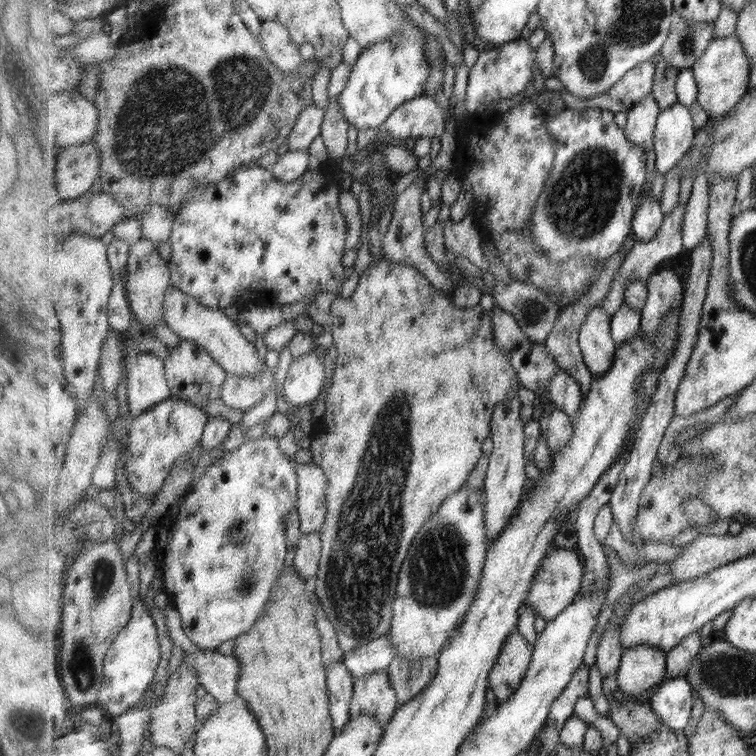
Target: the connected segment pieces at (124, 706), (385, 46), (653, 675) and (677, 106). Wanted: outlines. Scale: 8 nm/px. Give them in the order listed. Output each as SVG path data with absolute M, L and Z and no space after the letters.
M143 601L133 604L132 617L120 632L105 658L105 680L99 692L101 710L111 720L135 707L145 696L147 689L155 680L162 659L159 629L156 619Z
M407 19L405 26L401 27L393 37L371 46L360 54L352 66L346 89L339 95L339 105L343 107L345 117L357 130L384 128L385 121L395 109L405 102L423 95L425 84L431 74L431 63L426 57L426 43L423 38L425 38L425 28L417 25L417 22Z
M651 645L625 649L617 671L619 689L625 697L645 698L659 687L667 674L668 652Z
M677 101L673 106L661 111L654 137L653 171L647 182L643 184L643 190L641 190L641 196L637 200L635 209L643 203L647 193L651 192L650 182L655 172L666 175L672 168L679 165L683 157L689 155L698 130L693 121L690 107L683 103Z

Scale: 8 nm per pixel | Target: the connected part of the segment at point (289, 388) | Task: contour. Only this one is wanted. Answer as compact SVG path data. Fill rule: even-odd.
M322 350L309 351L301 357L293 357L293 362L287 371L284 384L280 387L280 392L285 395L285 402L297 407L310 405L313 400L323 391L323 384L327 380L327 366Z

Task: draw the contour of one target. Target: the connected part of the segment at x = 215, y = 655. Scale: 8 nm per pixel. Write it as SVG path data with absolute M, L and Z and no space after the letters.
M202 650L184 652L183 660L199 673L199 684L213 695L217 704L233 702L239 697L236 685L241 676L241 661L235 655L225 656L216 650Z

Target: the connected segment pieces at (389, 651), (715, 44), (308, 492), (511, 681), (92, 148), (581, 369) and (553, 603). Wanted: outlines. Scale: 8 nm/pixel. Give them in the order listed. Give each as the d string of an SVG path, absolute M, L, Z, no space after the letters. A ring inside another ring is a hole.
M391 633L381 635L374 641L344 653L343 663L349 667L349 671L353 673L355 679L388 670L396 657L395 645L393 645L393 641L389 640L391 640Z
M737 33L729 37L717 37L712 40L708 50L693 64L695 79L699 85L697 102L705 108L709 116L721 118L732 112L749 92L752 62Z
M313 462L297 464L300 478L300 493L297 510L302 535L317 534L323 529L328 512L328 476Z
M511 633L489 674L489 688L493 689L499 703L509 700L524 681L533 654L534 646L523 638L523 634Z
M95 142L55 151L56 154L56 195L59 200L73 200L88 193L102 171L101 149Z
M620 252L615 254L608 261L603 262L603 270L600 272L600 276L598 276L598 280L592 284L593 290L586 293L579 301L574 302L573 305L569 307L565 307L561 310L558 320L554 325L553 332L547 337L545 342L546 347L549 352L553 354L553 358L557 360L557 364L560 368L567 369L569 374L573 375L574 378L582 384L582 388L584 391L584 397L591 390L591 386L594 380L593 373L589 370L589 367L586 365L586 362L583 358L582 348L580 347L580 331L587 314L594 310L597 307L601 307L603 305L603 301L611 292L614 279L620 270L620 267L626 262L626 257L628 256L628 252Z
M556 548L541 562L541 569L533 580L532 589L529 590L529 605L543 620L547 622L555 620L569 605L575 602L582 592L584 574L585 567L583 567L583 562L581 562L577 552Z

